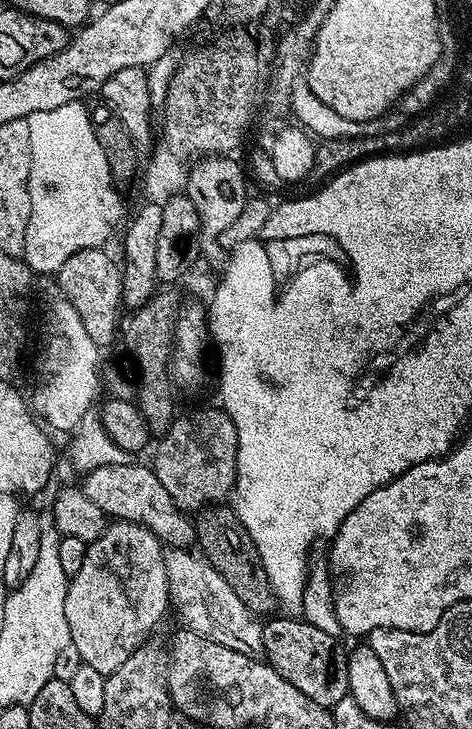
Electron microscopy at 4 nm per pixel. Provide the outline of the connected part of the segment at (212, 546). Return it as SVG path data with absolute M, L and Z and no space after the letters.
M216 504L209 507L204 514L204 519L197 521L196 529L205 559L208 559L226 582L233 586L235 594L242 599L250 611L259 616L269 615L268 612L276 606L276 599L269 586L265 570L261 566L257 547L254 546L249 531L242 526L235 509L228 504Z

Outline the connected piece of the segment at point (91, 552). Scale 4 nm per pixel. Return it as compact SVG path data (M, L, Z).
M117 519L109 523L101 539L87 545L82 558L82 570L68 581L68 601L66 602L66 623L70 626L72 644L78 646L80 663L94 666L98 674L106 678L130 654L145 647L148 635L160 624L164 611L169 611L168 575L166 574L166 548L150 529L142 524Z

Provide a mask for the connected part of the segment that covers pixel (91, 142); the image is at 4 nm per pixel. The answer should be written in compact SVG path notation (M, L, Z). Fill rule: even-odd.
M83 103L54 106L52 110L34 112L26 117L30 126L30 218L26 226L23 261L33 273L59 272L62 262L80 250L104 248L112 231L120 224L120 196L116 193L114 177L107 164L106 154L96 137L94 120L88 117Z

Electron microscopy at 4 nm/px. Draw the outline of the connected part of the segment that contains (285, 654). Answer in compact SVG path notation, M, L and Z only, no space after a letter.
M304 618L270 620L264 624L264 656L278 675L286 678L290 686L298 686L306 698L314 698L314 702L325 706L334 705L349 695L348 652L337 637L326 634L326 630L318 630L318 626Z

